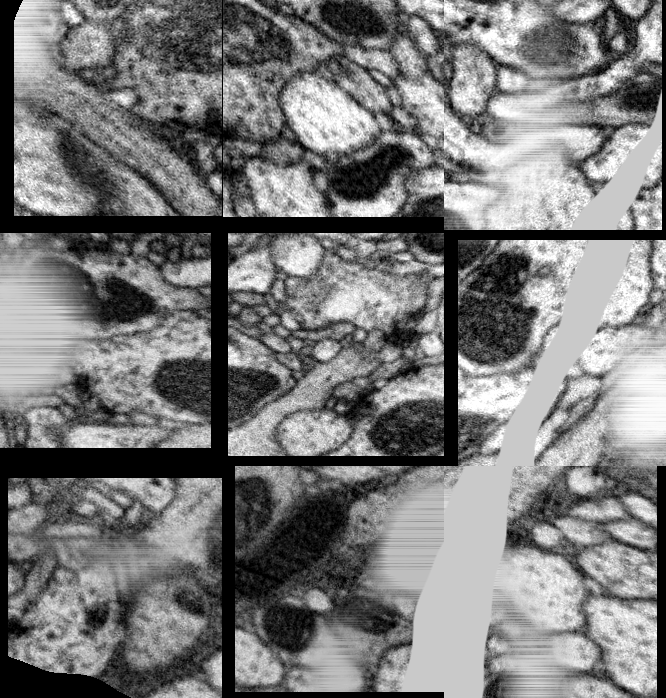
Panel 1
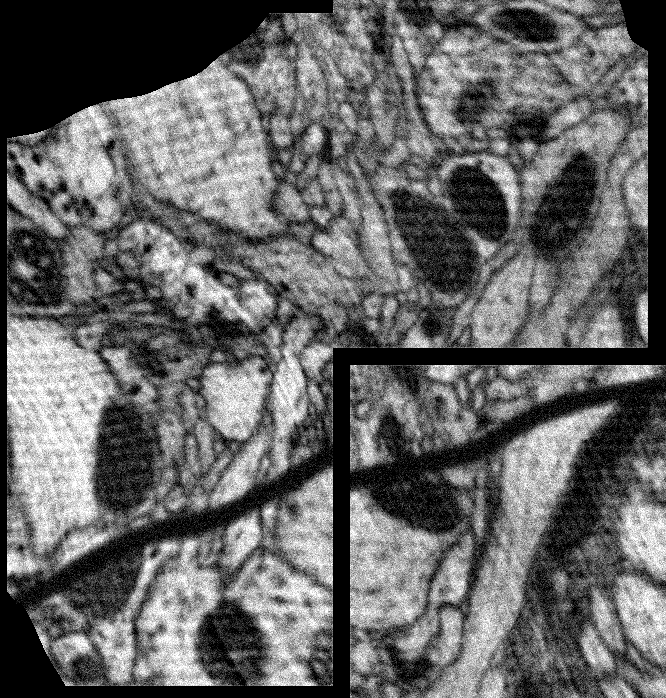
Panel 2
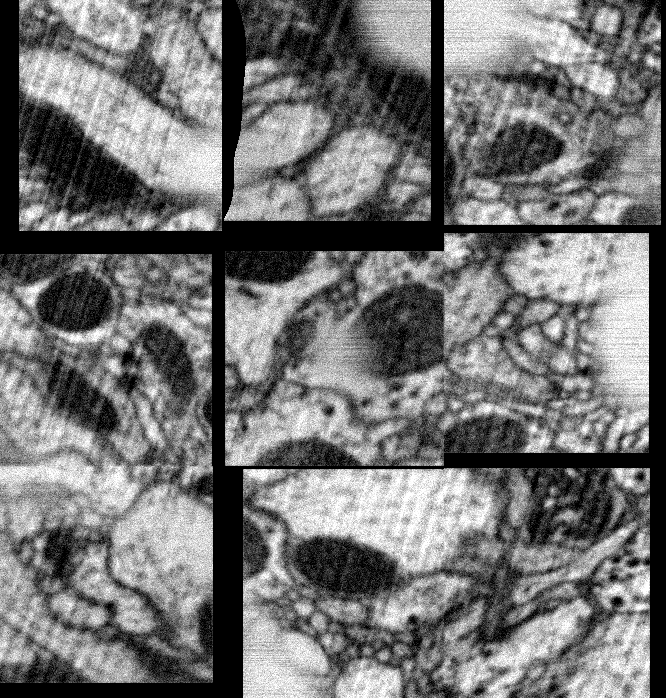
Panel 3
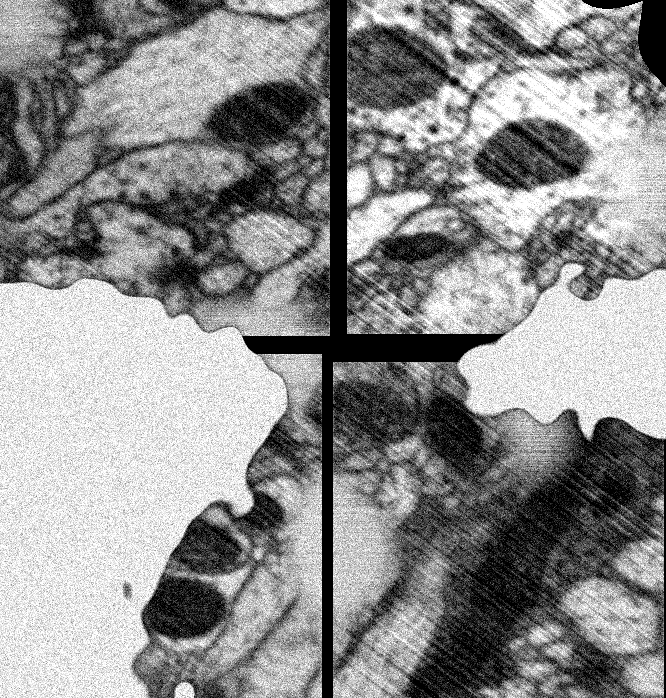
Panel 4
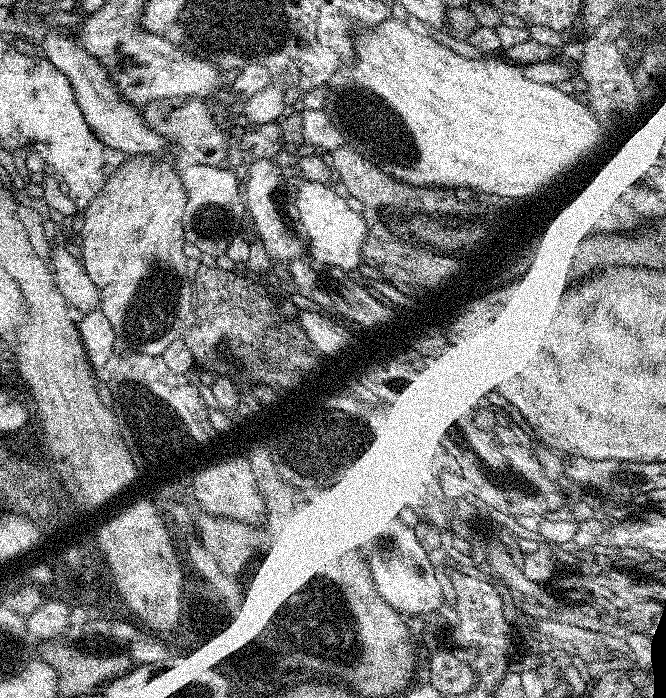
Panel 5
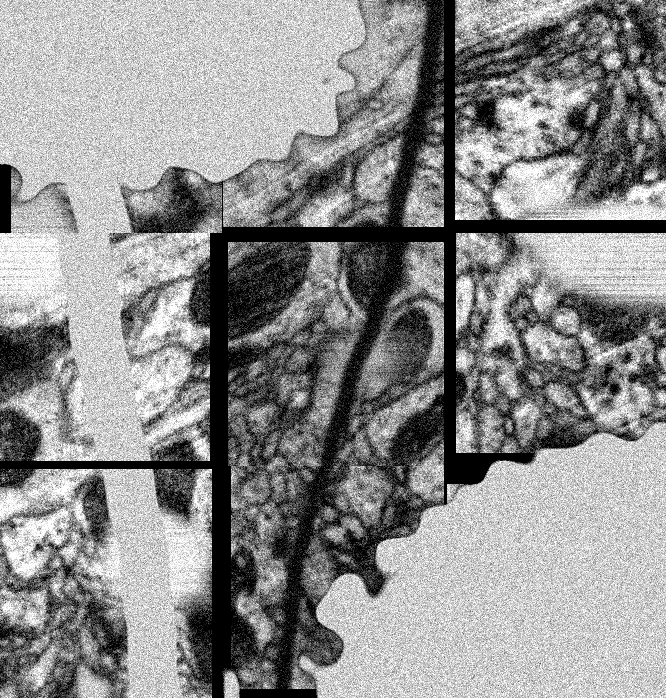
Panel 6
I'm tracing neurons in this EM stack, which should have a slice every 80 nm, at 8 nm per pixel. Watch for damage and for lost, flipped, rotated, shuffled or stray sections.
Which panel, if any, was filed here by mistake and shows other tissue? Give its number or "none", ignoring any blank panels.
none

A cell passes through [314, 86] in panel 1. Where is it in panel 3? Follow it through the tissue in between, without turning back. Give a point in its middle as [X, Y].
[371, 691]

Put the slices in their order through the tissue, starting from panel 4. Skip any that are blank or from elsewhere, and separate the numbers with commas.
4, 3, 2, 5, 6, 1

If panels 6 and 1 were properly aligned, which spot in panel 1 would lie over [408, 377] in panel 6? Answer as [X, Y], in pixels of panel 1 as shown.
[420, 210]

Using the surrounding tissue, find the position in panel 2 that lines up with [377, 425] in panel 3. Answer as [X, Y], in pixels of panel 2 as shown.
[187, 572]

